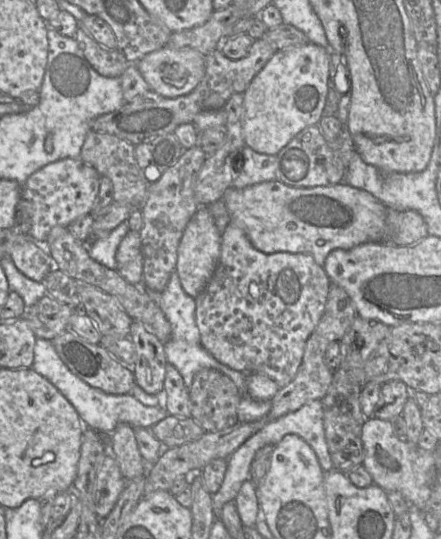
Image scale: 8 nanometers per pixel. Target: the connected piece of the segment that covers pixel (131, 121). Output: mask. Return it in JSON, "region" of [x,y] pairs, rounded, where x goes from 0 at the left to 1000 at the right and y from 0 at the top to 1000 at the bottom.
{"region":[[[576,74],[560,102],[540,111],[510,106],[497,91],[465,102],[465,135],[449,158],[426,174],[399,182],[370,180],[347,167],[283,189],[270,202],[227,213],[204,228],[204,241],[281,258],[308,271],[365,250],[390,249],[399,236],[438,228],[440,219],[467,204],[503,202],[533,173],[551,174],[578,139],[601,122],[628,93],[603,74]]]}

